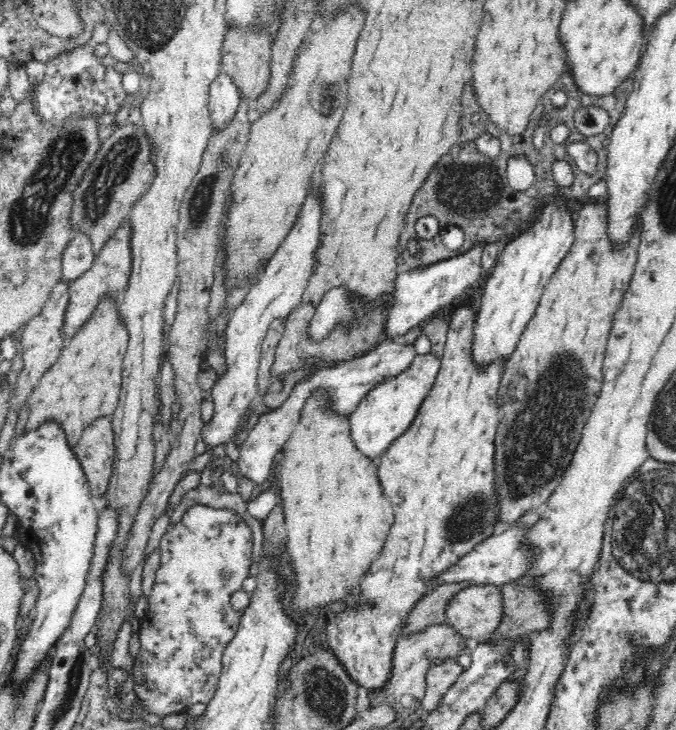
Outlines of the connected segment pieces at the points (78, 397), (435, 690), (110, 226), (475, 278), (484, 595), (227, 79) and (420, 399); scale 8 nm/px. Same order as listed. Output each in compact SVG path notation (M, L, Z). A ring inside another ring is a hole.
M102 302L88 322L68 344L64 345L59 359L45 372L42 380L30 395L28 420L24 433L37 431L54 423L73 449L82 433L96 419L109 417L119 401L126 331L116 324L115 302Z
M448 659L444 661L444 666L430 669L428 672L428 684L426 698L424 698L423 707L427 712L436 709L442 701L442 698L450 691L450 688L457 684L465 670L460 666L457 659Z
M128 124L116 129L113 134L105 138L94 154L86 172L78 180L70 194L71 210L68 224L72 234L86 235L90 239L91 252L95 259L100 256L106 243L113 238L120 229L134 206L151 188L151 170L147 166L148 149L146 135L141 126Z
M478 243L478 247L472 248L465 255L433 264L425 269L406 270L402 268L395 280L394 294L391 298L386 313L383 338L401 340L412 328L429 322L434 317L434 312L442 306L450 304L452 300L460 298L464 292L480 284L486 270L483 269L482 257L484 243Z
M474 584L450 601L447 622L451 622L473 643L490 641L505 616L505 597L498 584Z
M223 70L214 77L209 86L209 105L212 111L213 126L230 117L238 108L241 91L233 76Z
M432 353L418 355L407 371L376 387L349 416L349 433L354 440L354 446L370 462L381 458L393 442L400 439L413 426L421 406L433 389L440 367L440 360Z

